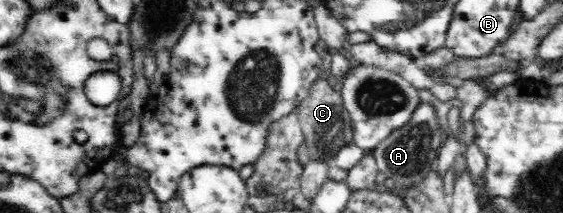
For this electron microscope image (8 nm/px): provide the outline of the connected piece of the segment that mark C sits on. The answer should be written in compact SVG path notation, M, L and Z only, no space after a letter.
M316 79L310 87L309 95L299 105L297 110L299 123L302 127L304 142L308 147L311 160L321 160L332 163L334 155L346 145L353 142L353 126L349 112L343 106L340 91L335 91L327 80Z

